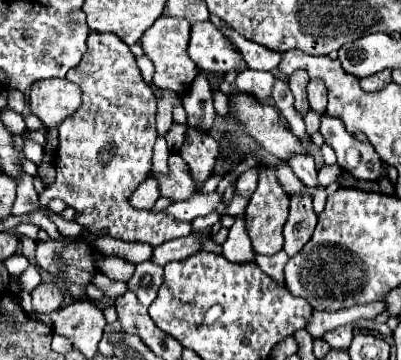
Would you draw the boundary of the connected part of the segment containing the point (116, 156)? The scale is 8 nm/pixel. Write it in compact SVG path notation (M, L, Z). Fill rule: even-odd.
M91 30L85 56L65 78L81 86L83 102L79 110L59 126L57 178L45 188L41 198L45 202L61 198L67 206L75 208L75 220L81 226L91 232L107 230L109 236L121 240L143 240L151 246L159 246L167 240L191 234L191 224L187 222L173 220L163 212L153 214L151 210L137 210L129 204L131 192L151 170L153 144L157 138L157 100L143 82L137 58L131 54L129 46L115 34ZM47 192L53 192L53 196L47 196Z

